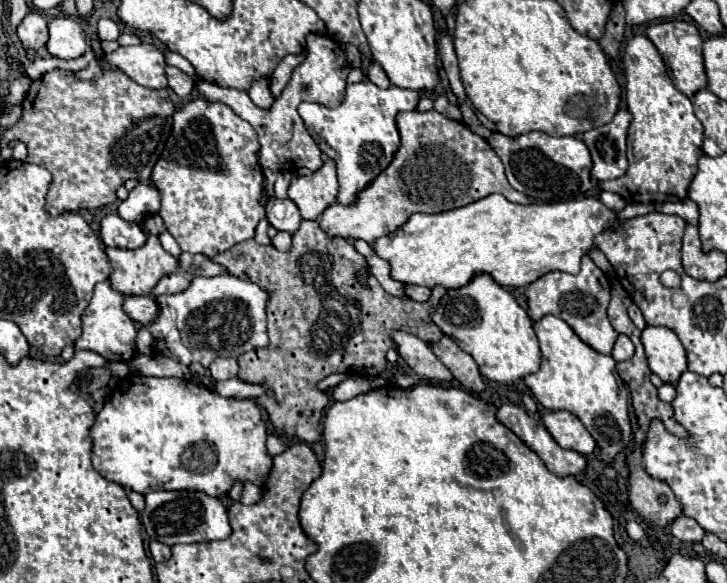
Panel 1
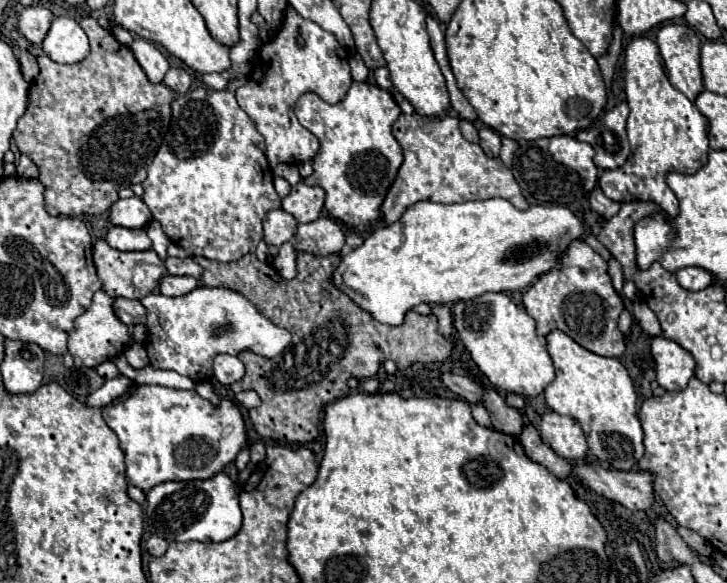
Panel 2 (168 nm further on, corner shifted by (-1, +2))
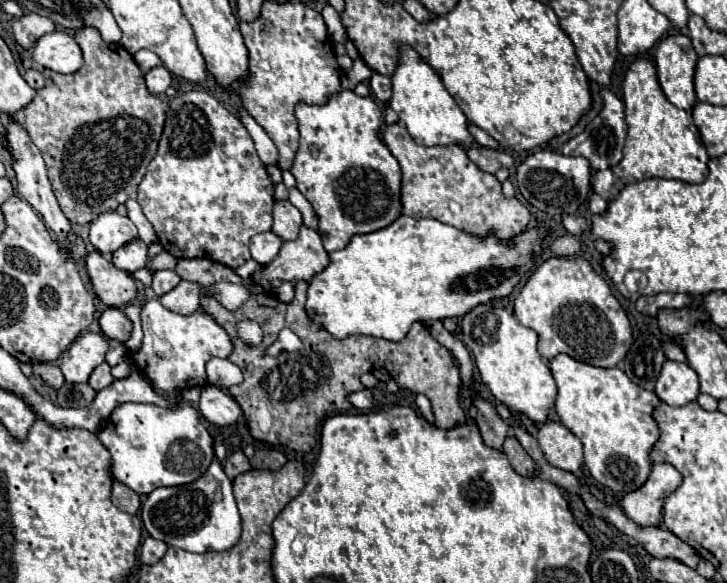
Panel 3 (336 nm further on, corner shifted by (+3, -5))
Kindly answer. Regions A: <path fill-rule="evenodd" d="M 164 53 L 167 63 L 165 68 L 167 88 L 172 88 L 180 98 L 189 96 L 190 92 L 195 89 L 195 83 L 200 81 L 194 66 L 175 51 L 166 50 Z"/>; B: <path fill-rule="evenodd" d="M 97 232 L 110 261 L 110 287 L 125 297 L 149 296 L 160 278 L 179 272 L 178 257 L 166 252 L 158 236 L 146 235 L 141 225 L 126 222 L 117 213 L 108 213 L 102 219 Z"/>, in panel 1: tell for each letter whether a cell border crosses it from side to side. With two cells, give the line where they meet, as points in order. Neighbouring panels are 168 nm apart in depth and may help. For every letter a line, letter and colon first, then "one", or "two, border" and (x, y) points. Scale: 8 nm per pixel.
A: two, border (167, 65), (178, 67), (195, 82)
B: two, border (148, 235), (139, 247), (133, 249), (104, 246)

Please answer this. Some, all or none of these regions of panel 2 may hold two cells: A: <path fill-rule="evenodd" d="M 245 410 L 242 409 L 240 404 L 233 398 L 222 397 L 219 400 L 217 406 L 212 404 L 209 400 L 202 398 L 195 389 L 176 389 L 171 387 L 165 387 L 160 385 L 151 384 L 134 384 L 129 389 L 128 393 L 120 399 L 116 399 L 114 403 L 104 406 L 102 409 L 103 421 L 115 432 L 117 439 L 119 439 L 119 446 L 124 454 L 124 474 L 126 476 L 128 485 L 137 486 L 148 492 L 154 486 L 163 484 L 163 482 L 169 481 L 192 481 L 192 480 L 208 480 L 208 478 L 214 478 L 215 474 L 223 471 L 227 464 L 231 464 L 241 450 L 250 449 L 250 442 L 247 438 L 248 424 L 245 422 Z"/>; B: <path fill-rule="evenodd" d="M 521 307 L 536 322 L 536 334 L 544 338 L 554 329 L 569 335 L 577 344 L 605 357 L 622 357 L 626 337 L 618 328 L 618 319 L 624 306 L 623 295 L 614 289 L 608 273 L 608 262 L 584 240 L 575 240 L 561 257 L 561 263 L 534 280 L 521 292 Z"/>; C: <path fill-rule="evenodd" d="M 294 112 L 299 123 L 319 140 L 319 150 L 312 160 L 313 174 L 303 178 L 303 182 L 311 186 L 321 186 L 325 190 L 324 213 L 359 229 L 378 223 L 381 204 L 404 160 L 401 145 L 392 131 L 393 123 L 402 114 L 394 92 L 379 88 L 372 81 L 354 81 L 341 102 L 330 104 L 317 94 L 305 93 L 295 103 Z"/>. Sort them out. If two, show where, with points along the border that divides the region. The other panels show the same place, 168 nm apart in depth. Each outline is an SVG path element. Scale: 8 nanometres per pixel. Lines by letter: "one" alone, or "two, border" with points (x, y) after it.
A: one
B: one
C: one

